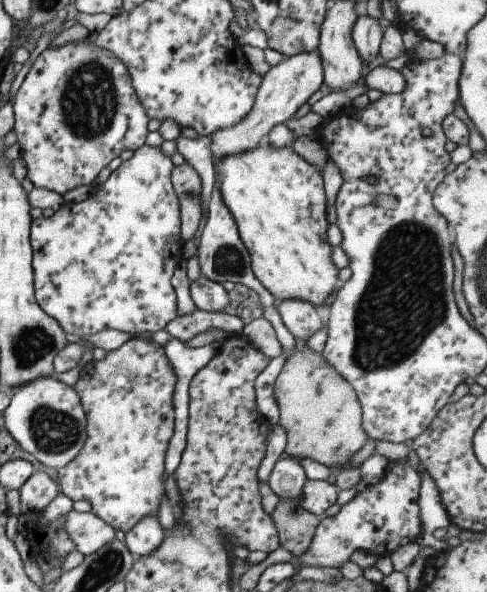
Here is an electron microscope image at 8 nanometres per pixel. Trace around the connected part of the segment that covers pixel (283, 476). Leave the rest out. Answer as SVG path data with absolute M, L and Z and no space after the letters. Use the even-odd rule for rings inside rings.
M279 459L275 462L269 485L279 499L297 499L307 483L305 469L295 459Z

